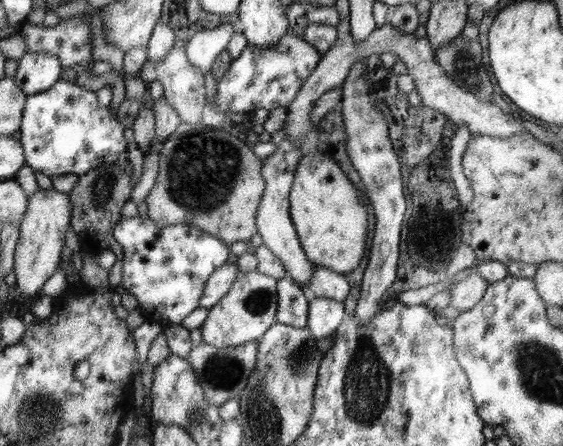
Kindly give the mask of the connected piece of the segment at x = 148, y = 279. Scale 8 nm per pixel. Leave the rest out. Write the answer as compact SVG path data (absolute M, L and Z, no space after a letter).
M138 214L116 223L114 240L122 246L122 282L138 300L146 321L181 324L199 307L210 277L224 267L230 250L219 237L184 223L161 226Z

